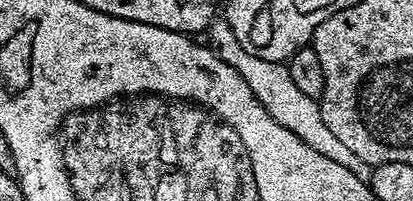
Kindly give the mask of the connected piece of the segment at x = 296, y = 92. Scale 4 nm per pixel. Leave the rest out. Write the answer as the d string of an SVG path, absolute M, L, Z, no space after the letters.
M216 17L211 22L211 26L205 32L205 39L213 54L221 61L225 61L225 65L232 67L245 81L245 85L249 85L249 89L253 89L253 97L257 97L257 101L261 101L265 113L269 113L269 117L273 117L273 121L277 121L277 125L285 125L285 129L289 129L289 133L301 137L301 141L305 141L305 145L317 149L317 153L329 157L329 161L337 161L337 165L345 165L345 169L349 169L349 173L353 173L353 177L357 177L357 181L370 184L373 168L365 161L361 161L361 157L353 154L325 126L325 117L321 117L319 100L307 96L293 82L293 77L289 77L286 62L274 63L265 61L265 57L253 57L253 53L245 53L245 49L241 49L241 41L237 41L237 37L233 37L233 29L225 17Z

